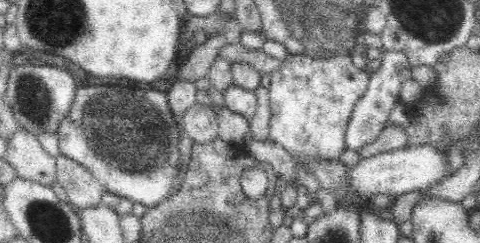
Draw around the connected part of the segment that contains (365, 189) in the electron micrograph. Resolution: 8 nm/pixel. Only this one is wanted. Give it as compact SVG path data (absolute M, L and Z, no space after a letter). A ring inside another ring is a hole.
M416 145L393 153L382 153L362 159L350 169L350 189L354 195L371 199L372 195L392 195L397 199L414 191L428 192L452 174L448 163L446 156L434 145Z

